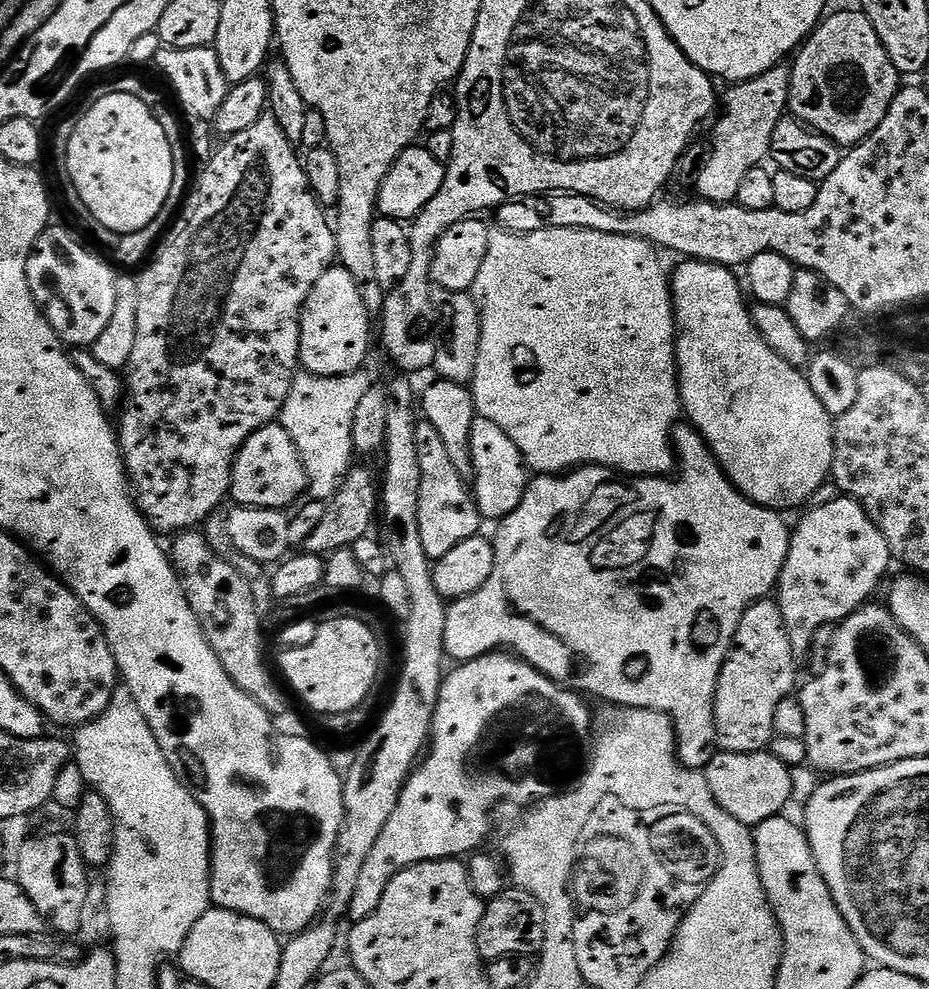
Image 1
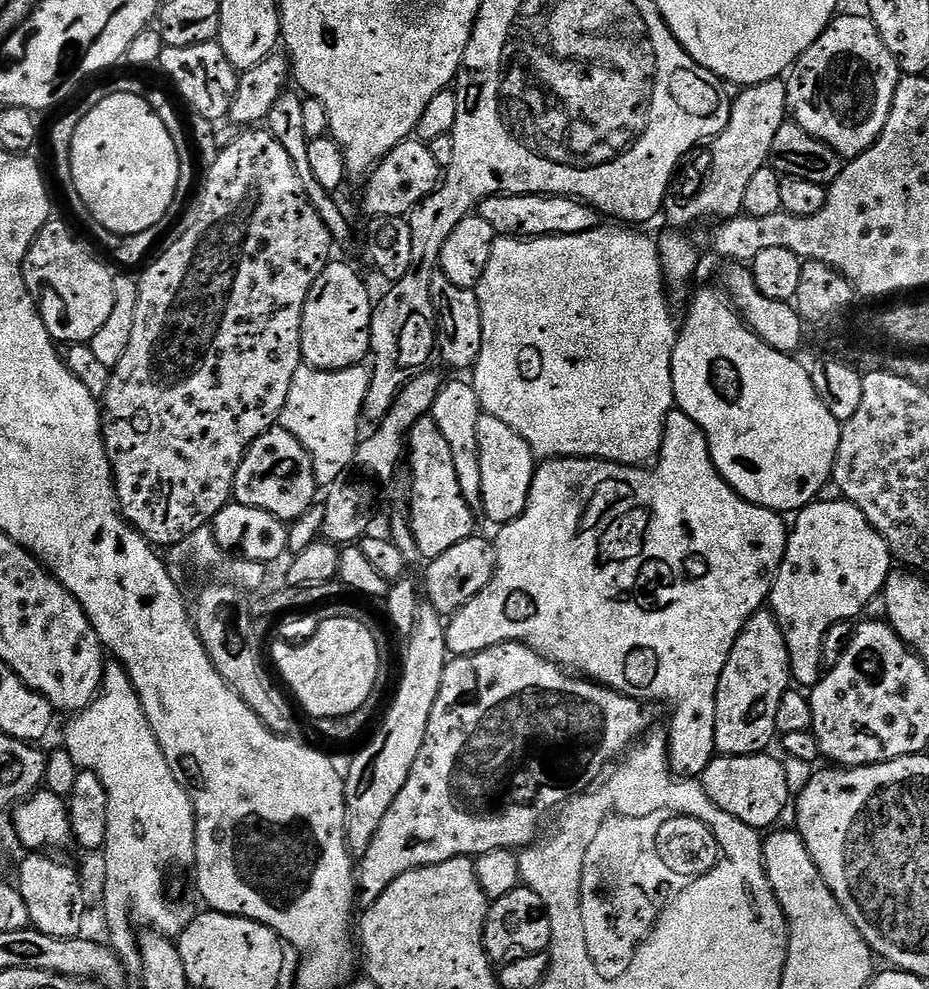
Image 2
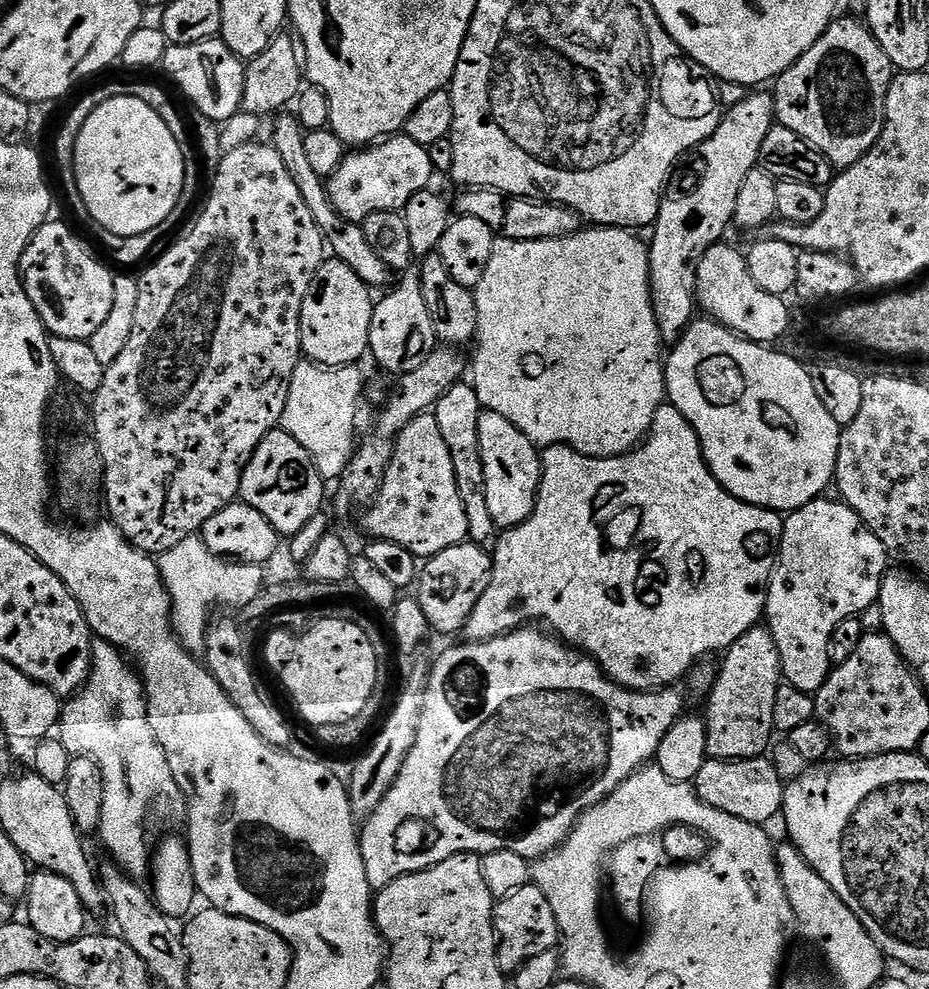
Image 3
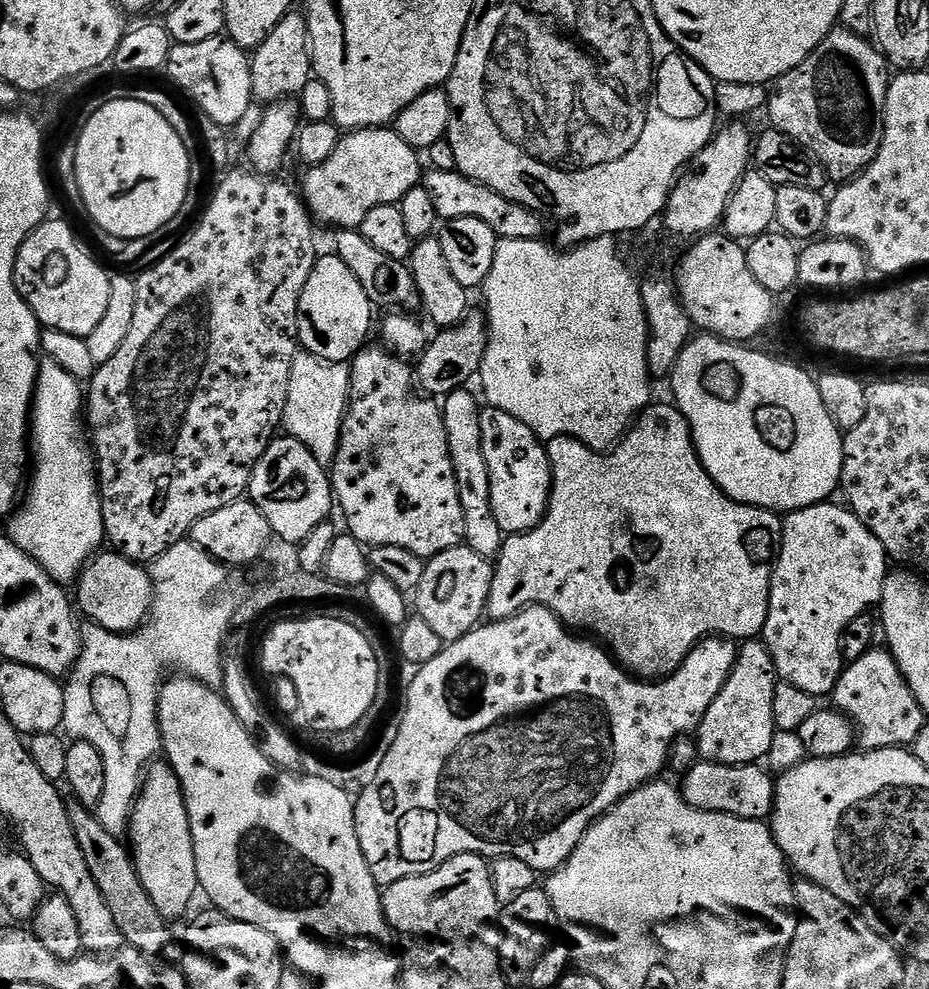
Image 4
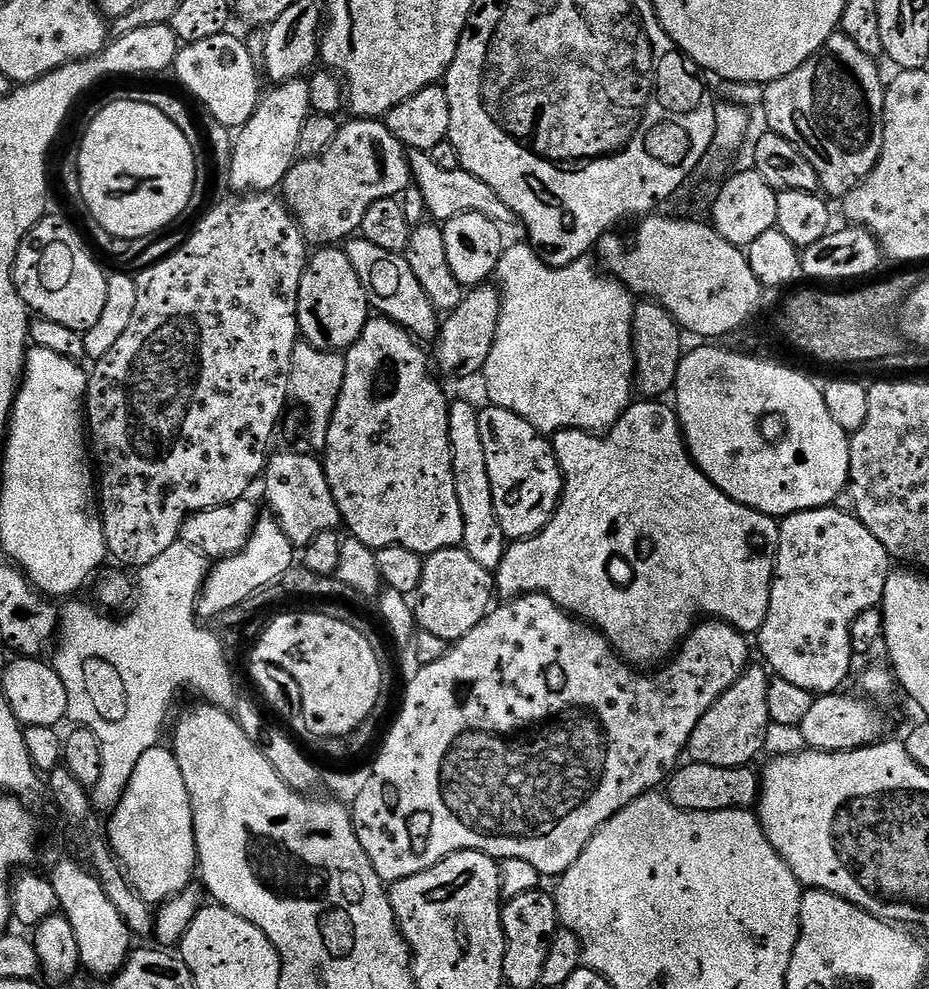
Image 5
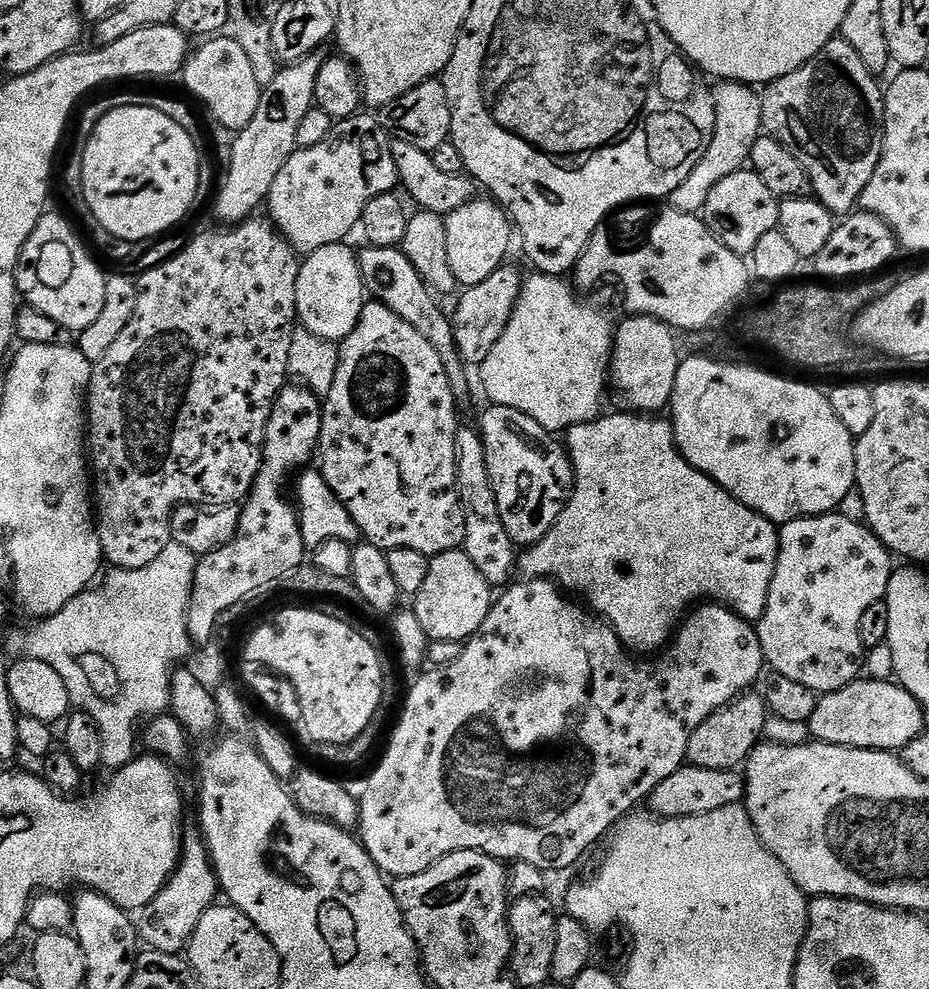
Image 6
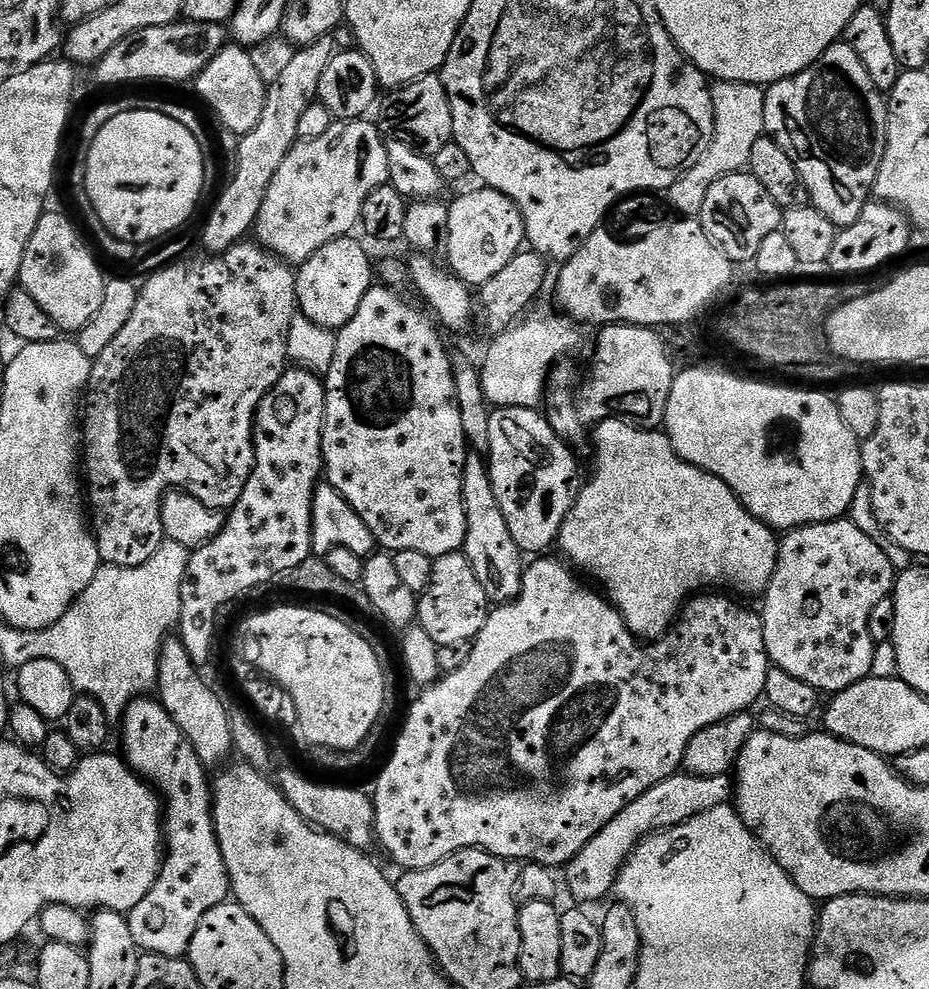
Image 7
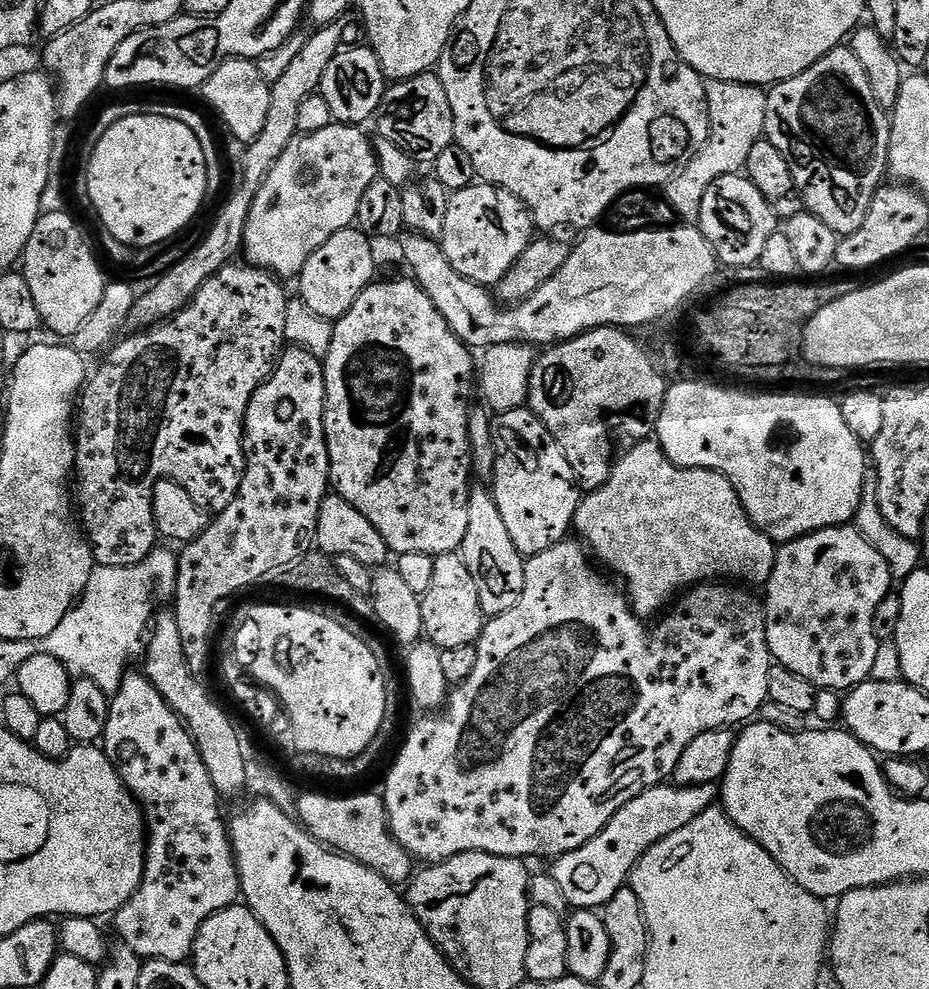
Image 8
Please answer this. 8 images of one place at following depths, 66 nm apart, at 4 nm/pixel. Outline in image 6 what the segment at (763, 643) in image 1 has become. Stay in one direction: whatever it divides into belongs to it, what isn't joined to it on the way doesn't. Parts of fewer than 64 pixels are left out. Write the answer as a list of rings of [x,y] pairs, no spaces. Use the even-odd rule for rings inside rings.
[[[745,694],[739,700],[733,700],[727,708],[718,710],[694,734],[690,734],[687,763],[702,770],[736,770],[747,761],[750,753],[761,743],[764,734],[764,723],[769,713],[764,706],[763,695]]]

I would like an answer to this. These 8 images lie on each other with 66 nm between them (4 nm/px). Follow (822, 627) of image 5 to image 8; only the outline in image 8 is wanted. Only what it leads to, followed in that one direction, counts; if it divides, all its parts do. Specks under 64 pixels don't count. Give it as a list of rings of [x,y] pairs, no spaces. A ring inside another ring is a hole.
[[[855,526],[818,530],[812,532],[809,536],[781,543],[776,550],[774,570],[770,574],[766,585],[768,597],[765,595],[762,600],[764,617],[766,618],[766,642],[770,646],[773,661],[786,666],[786,670],[794,670],[794,674],[806,678],[806,682],[810,682],[818,690],[844,694],[858,687],[859,684],[863,684],[870,677],[871,670],[874,667],[874,660],[882,643],[874,634],[874,612],[878,610],[882,598],[886,598],[893,591],[892,587],[894,587],[894,581],[890,574],[890,566],[886,566],[886,558],[882,558],[882,554],[878,554],[878,550],[874,550],[874,546],[870,546],[870,542],[866,542],[866,538]]]

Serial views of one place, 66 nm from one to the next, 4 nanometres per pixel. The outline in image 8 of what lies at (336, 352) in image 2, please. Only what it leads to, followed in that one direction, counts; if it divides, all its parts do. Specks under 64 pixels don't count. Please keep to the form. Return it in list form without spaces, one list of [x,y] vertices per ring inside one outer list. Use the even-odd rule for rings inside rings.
[[[359,227],[343,228],[330,238],[310,258],[306,258],[306,266],[302,266],[298,283],[300,283],[299,299],[314,310],[314,314],[322,314],[322,318],[337,321],[345,316],[354,306],[358,294],[366,290],[373,283],[376,272],[376,256],[372,253],[373,241]]]

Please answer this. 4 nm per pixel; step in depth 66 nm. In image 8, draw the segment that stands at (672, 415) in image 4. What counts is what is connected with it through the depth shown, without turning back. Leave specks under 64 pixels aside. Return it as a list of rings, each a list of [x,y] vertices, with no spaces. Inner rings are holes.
[[[655,438],[637,440],[631,447],[629,452],[621,456],[619,453],[606,486],[581,499],[574,532],[586,542],[587,551],[609,568],[609,573],[617,572],[622,579],[628,580],[626,595],[633,612],[641,618],[649,618],[655,612],[663,613],[678,594],[697,584],[716,582],[721,578],[745,585],[767,585],[774,570],[777,545],[748,519],[728,477],[713,468],[679,468],[670,462],[660,441]]]

